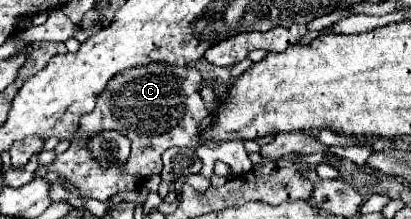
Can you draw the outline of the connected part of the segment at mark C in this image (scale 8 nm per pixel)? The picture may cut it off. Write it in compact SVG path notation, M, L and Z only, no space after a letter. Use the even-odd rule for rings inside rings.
M148 64L116 74L106 90L98 96L96 108L82 116L78 130L72 136L72 146L54 158L46 168L40 166L34 178L44 178L48 172L66 178L80 190L84 198L108 202L120 192L134 190L146 176L162 172L162 152L172 146L204 146L202 130L208 126L208 108L200 96L202 76L194 68L176 68L170 64ZM102 130L118 130L132 142L130 158L118 166L102 166L88 150L88 140Z

